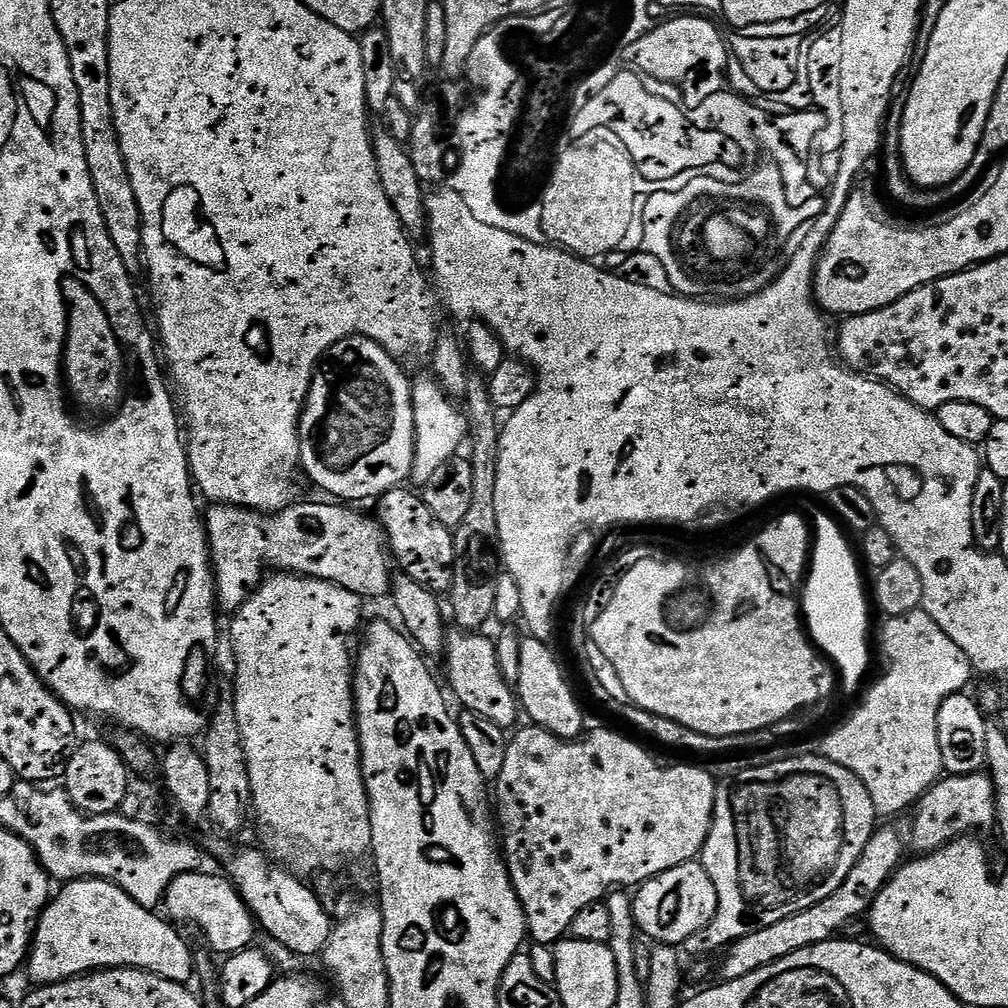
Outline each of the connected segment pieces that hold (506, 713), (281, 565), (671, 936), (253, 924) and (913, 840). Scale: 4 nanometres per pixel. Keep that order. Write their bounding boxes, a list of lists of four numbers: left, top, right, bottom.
[[446,630,522,730],[206,502,394,614],[632,862,718,946],[162,872,258,958],[910,771,997,854]]

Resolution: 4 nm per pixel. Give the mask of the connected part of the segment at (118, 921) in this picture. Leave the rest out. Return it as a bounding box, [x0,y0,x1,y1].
[26,879,193,985]

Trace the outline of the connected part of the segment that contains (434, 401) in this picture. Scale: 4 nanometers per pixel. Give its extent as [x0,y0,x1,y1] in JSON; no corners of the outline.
[411,379,470,486]

